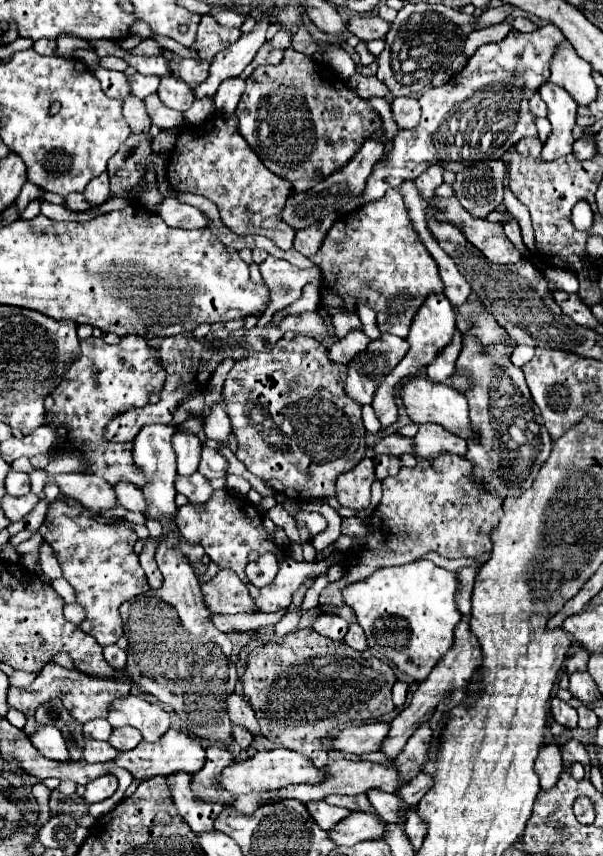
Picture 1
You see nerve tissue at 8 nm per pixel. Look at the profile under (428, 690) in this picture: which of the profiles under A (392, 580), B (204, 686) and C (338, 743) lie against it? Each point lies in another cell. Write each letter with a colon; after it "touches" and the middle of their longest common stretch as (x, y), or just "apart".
A: touches (453, 628)
B: apart
C: touches (385, 736)

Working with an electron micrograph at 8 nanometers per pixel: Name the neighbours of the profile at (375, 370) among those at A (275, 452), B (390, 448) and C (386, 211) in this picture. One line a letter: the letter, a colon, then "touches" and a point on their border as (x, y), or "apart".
A: touches (345, 389)
B: apart
C: touches (394, 335)

